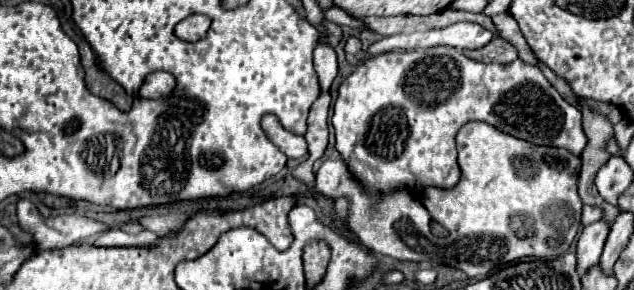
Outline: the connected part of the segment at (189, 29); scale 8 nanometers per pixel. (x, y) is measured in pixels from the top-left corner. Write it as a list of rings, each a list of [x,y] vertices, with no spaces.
[[[189,16],[181,20],[181,24],[175,26],[175,36],[187,42],[197,42],[205,38],[209,30],[209,18],[207,16]]]

